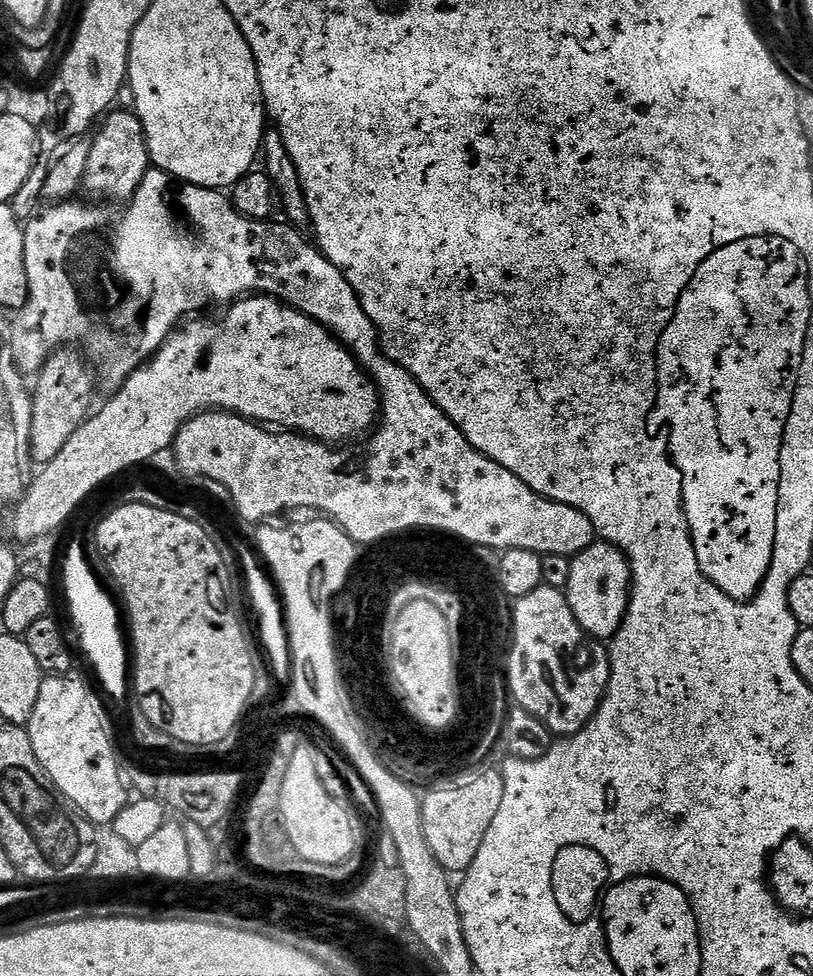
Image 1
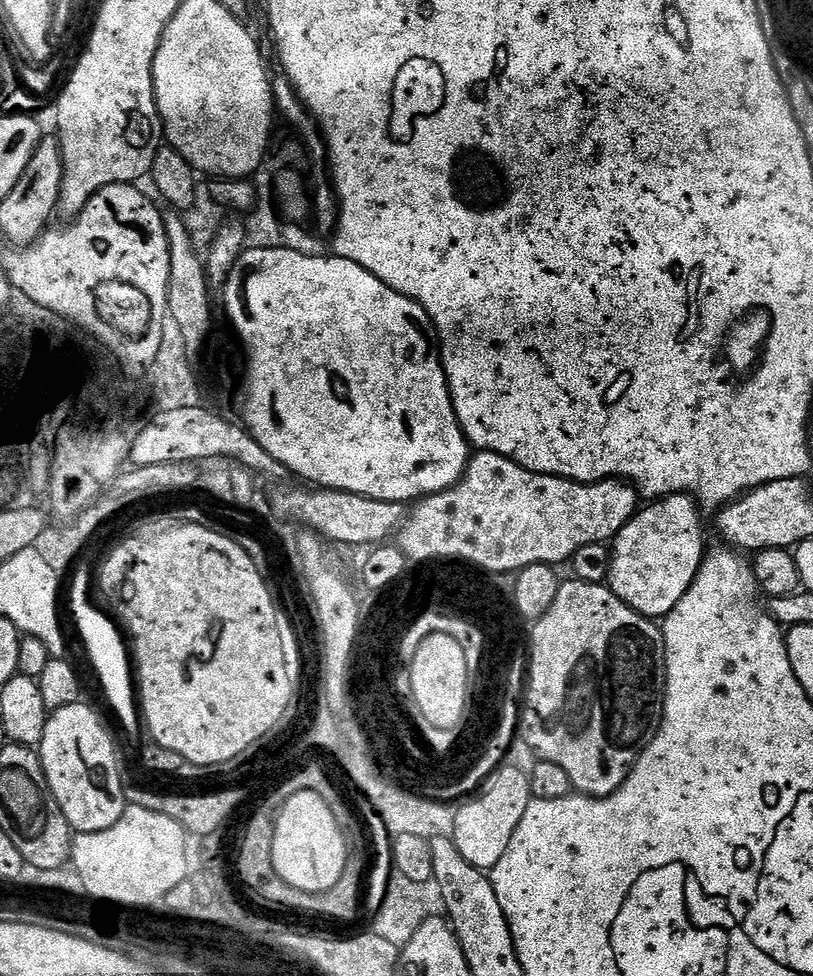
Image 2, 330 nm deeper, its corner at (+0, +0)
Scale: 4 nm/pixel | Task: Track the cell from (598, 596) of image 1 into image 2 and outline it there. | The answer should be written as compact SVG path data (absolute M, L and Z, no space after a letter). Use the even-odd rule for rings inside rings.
M678 492L675 496L666 496L651 501L649 508L641 507L635 516L622 526L616 539L611 541L612 565L606 581L616 597L638 614L649 618L663 618L682 602L682 594L692 588L696 575L706 555L704 548L704 524L700 521L702 509L695 496L687 492Z

